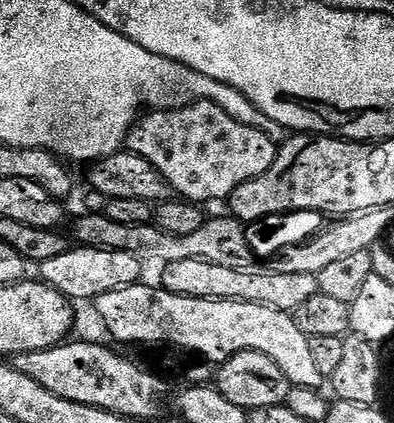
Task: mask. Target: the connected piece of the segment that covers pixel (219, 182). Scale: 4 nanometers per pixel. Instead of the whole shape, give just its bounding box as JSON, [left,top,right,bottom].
[127,99,278,205]

